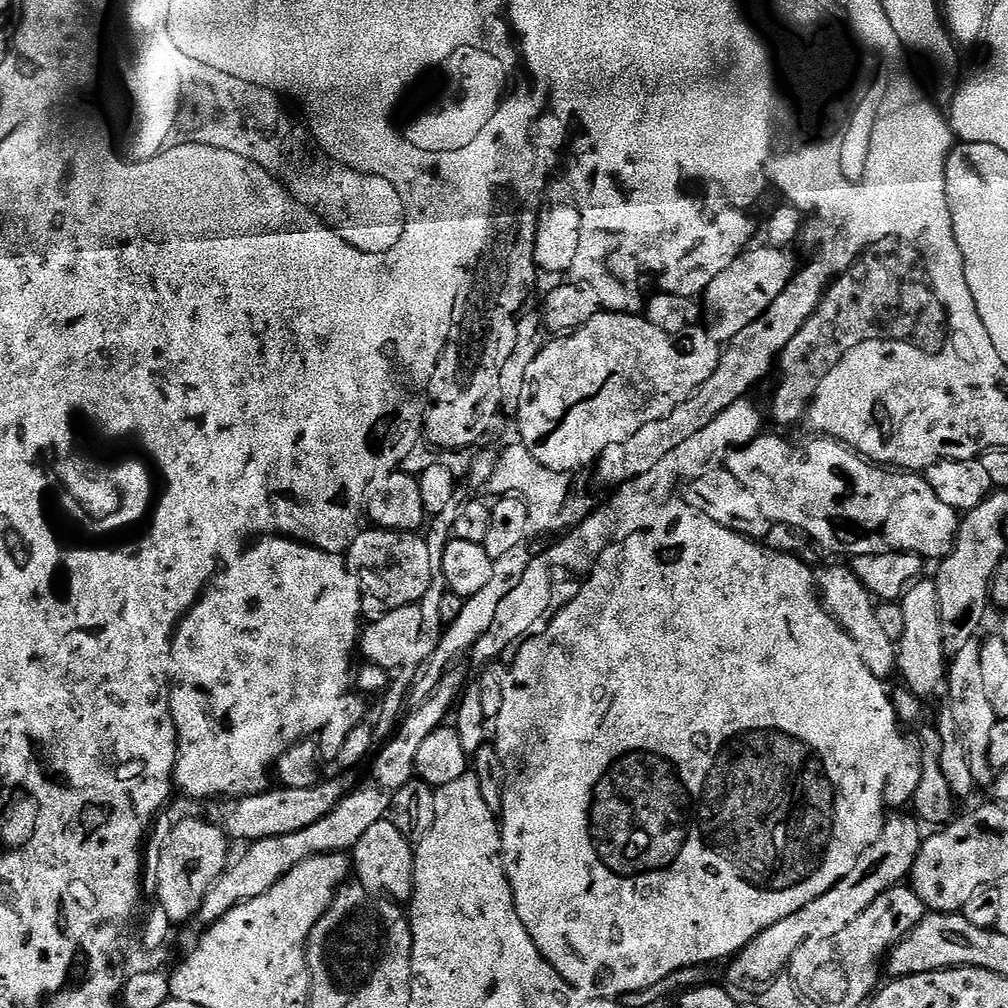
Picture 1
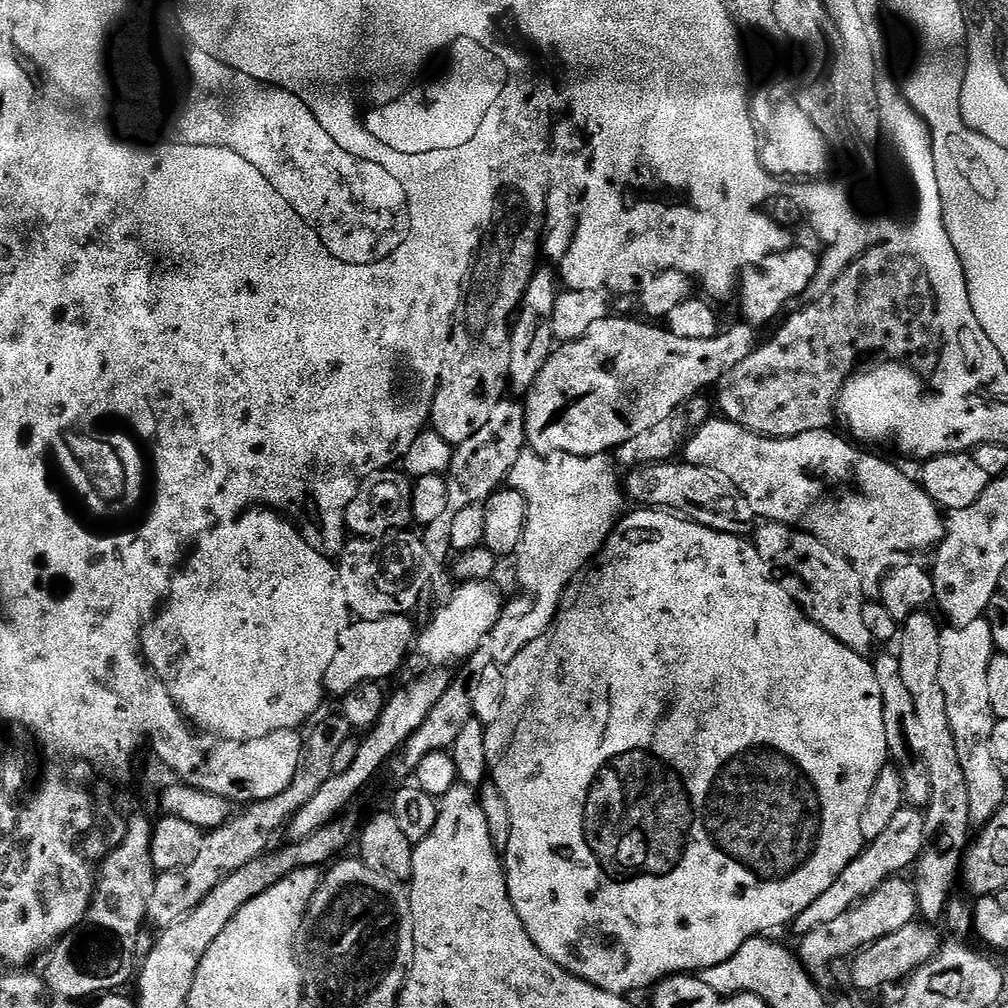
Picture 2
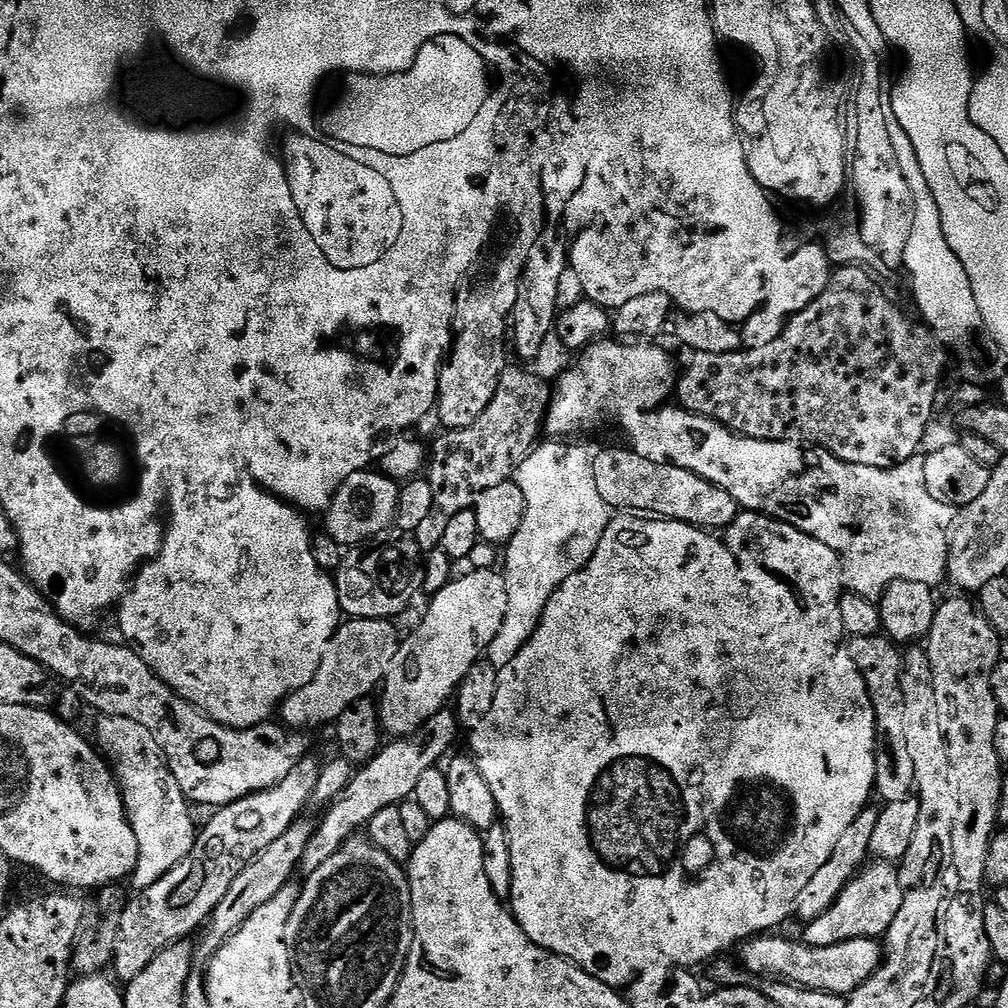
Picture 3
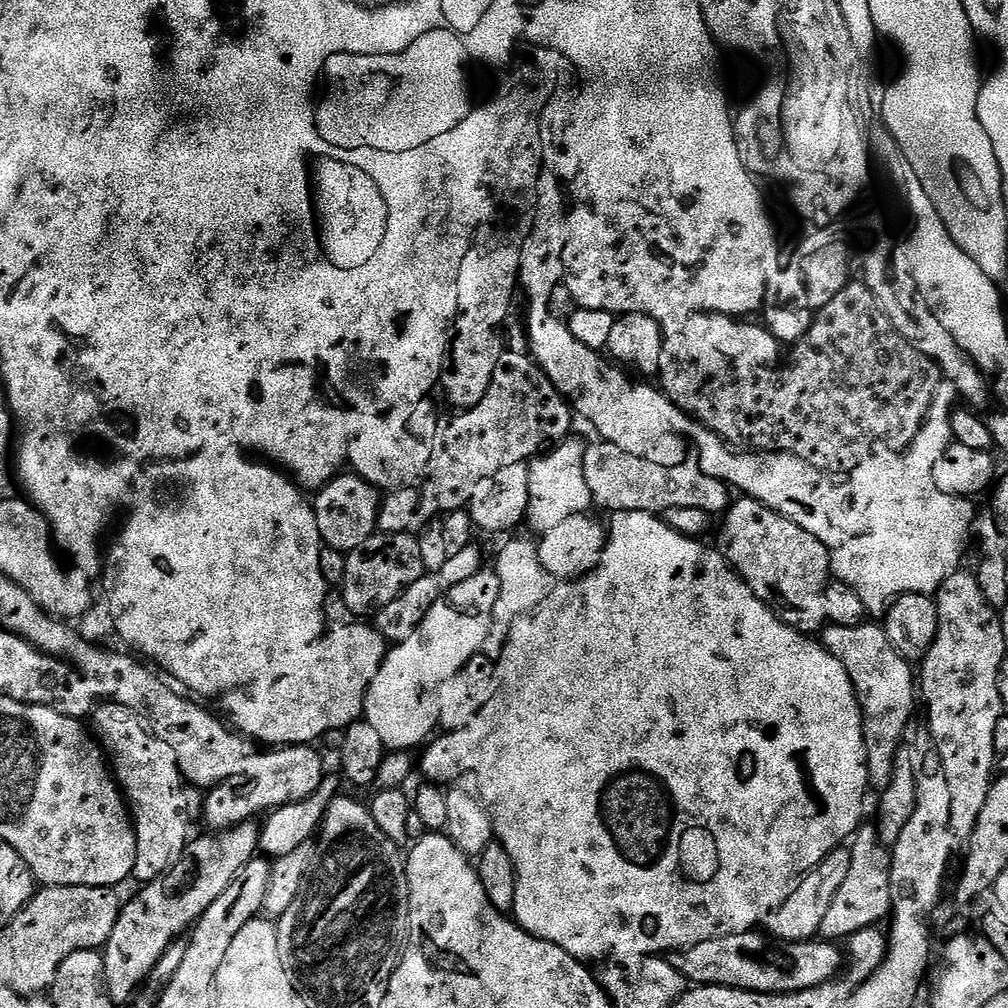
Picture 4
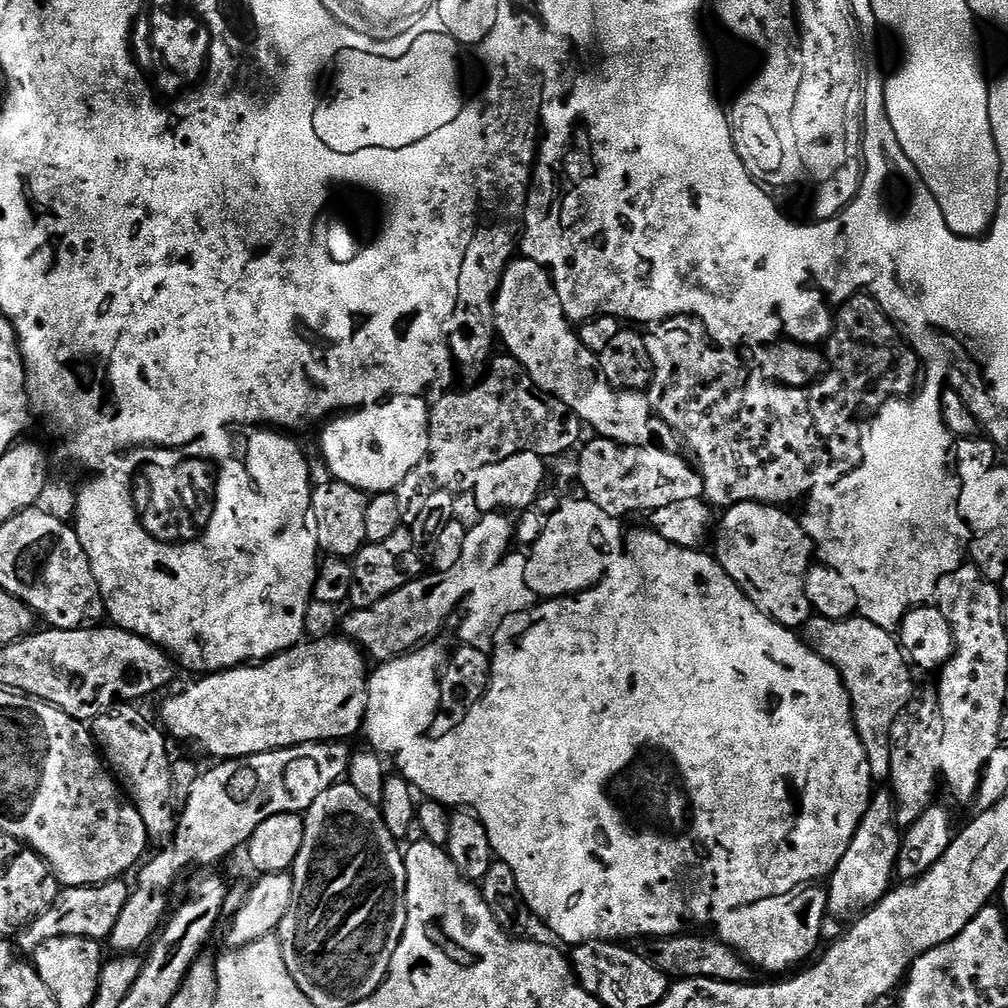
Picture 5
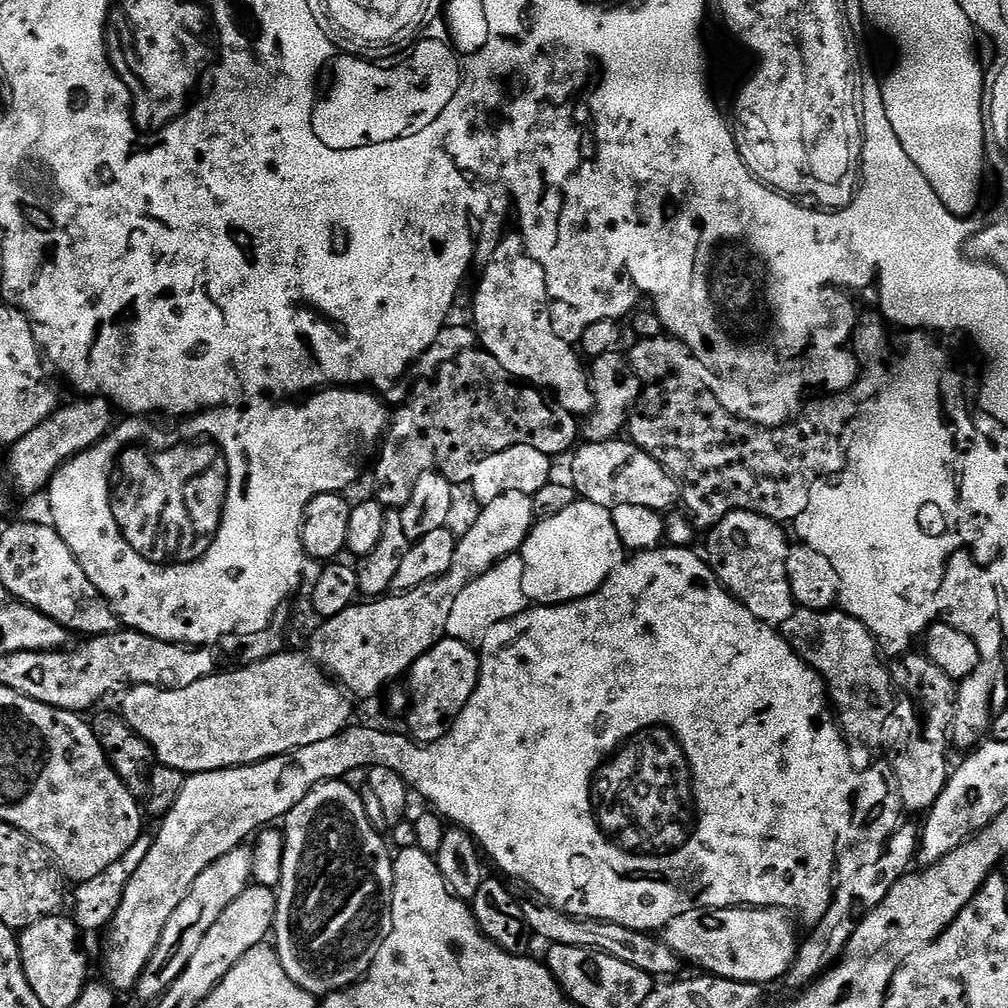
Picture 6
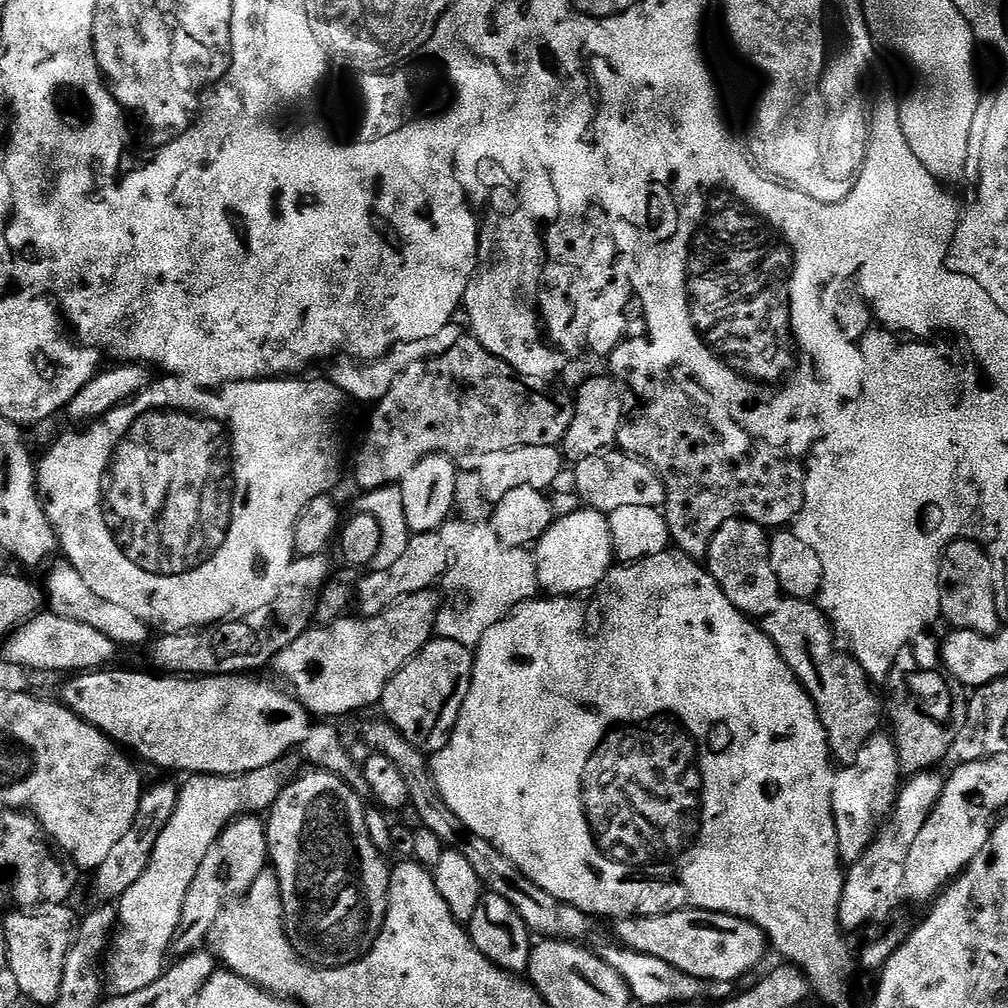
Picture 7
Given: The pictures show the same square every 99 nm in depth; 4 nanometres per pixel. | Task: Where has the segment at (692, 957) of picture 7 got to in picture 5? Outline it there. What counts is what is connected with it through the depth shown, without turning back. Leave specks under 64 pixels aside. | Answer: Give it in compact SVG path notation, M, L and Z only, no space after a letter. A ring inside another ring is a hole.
M804 886L791 893L788 899L780 898L775 902L747 904L745 908L736 908L732 912L723 913L719 917L720 925L718 925L719 920L715 925L715 928L717 927L715 935L720 943L732 949L753 969L761 968L764 972L784 974L803 965L805 963L803 960L816 947L817 949L821 947L820 932L828 915L827 891L820 886Z

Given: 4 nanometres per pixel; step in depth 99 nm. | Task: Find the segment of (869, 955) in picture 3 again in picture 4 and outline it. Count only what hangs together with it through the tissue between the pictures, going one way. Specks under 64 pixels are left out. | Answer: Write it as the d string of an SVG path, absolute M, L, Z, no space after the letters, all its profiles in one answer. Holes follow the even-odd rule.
M763 931L739 932L729 936L710 938L690 946L682 952L671 953L674 967L681 972L685 981L692 986L722 986L741 988L747 992L801 992L841 975L846 956L835 943L820 938L810 940L778 940Z

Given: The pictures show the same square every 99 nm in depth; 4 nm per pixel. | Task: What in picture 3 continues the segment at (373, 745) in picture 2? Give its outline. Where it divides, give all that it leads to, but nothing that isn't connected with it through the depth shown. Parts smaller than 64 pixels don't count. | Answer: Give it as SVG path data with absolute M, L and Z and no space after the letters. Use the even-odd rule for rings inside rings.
M301 818L282 834L282 838L277 838L275 842L270 842L262 854L255 856L242 872L236 876L228 892L224 895L217 908L210 916L202 941L196 942L193 949L193 959L197 965L205 965L211 960L222 945L240 928L242 922L246 920L260 906L274 898L282 886L288 884L292 879L292 874L296 874L300 867L302 854L309 845L311 836L315 834L317 825L308 821L308 818Z

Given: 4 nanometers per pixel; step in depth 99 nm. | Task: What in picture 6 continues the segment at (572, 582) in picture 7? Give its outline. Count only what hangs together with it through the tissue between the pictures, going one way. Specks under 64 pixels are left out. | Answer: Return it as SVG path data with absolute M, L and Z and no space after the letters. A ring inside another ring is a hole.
M583 498L577 501L556 514L537 521L524 540L520 551L523 558L522 592L533 605L552 607L592 596L626 562L626 549L616 532L611 509Z

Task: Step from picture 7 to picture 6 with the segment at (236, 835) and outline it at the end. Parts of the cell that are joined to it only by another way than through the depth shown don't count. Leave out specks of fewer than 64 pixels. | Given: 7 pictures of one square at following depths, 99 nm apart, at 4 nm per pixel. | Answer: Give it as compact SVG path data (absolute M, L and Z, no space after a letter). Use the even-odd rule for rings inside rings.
M241 846L223 854L222 858L211 862L198 878L194 878L194 886L182 898L182 906L170 914L170 922L166 922L166 930L162 930L162 938L158 938L158 946L154 946L154 954L150 954L150 962L146 962L146 970L138 978L134 996L145 1002L151 1002L162 995L176 981L178 974L186 970L190 958L198 951L202 938L218 922L222 910L242 894L253 883L252 879L252 848Z

